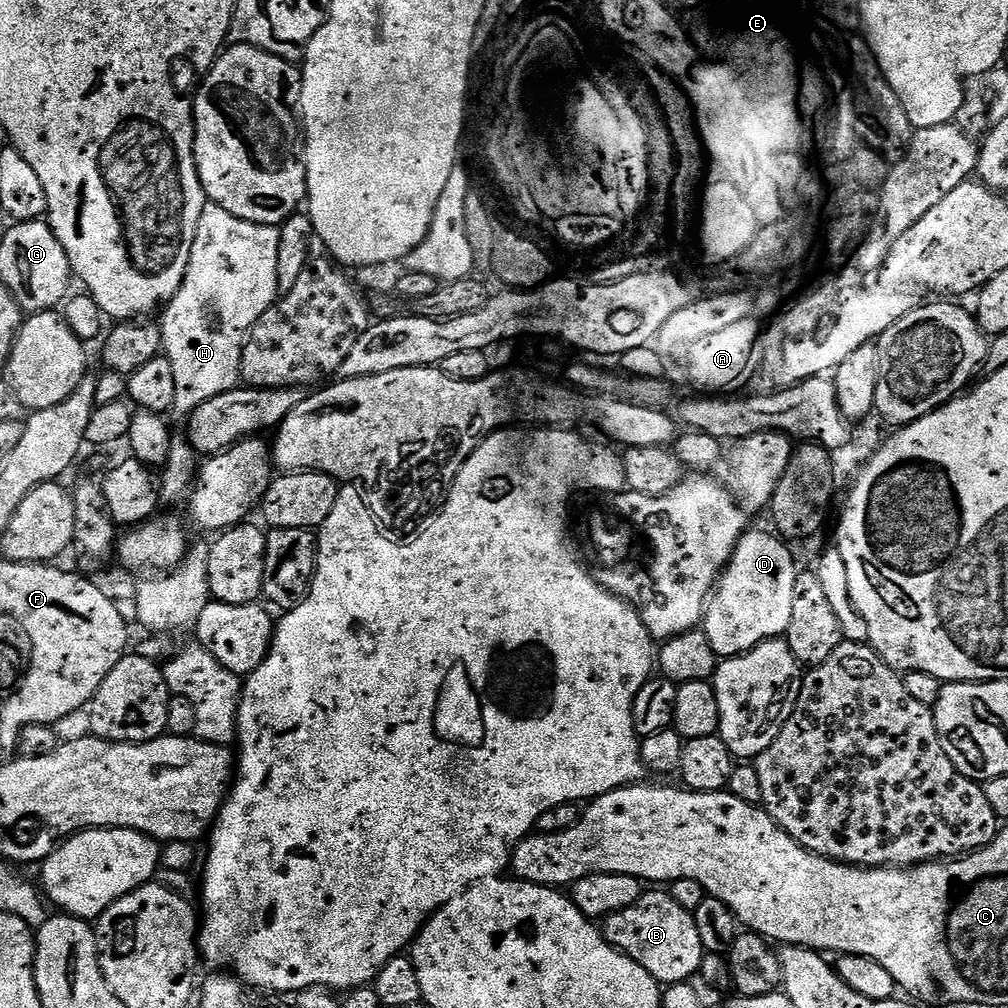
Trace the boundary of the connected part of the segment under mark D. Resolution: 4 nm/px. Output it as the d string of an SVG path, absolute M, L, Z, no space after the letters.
M749 530L741 536L730 562L716 581L715 589L704 609L702 631L708 636L710 646L714 646L717 657L741 656L767 640L783 637L790 626L790 613L794 607L794 582L798 565L779 535Z

